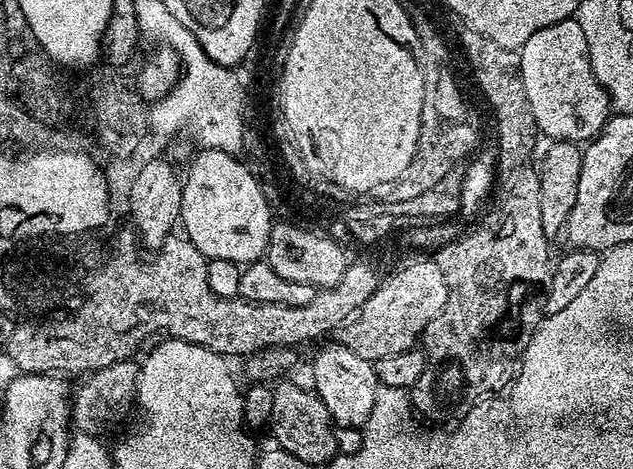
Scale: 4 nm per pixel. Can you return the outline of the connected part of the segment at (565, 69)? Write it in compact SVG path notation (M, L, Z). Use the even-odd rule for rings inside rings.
M571 16L556 24L548 24L548 28L540 28L540 32L532 32L532 36L528 36L522 49L518 51L518 59L520 76L524 80L524 94L528 96L532 116L541 133L547 134L545 137L550 140L579 144L585 144L597 138L603 126L606 125L608 99L605 90L592 72L588 40L584 40L584 28L580 28L577 17Z

